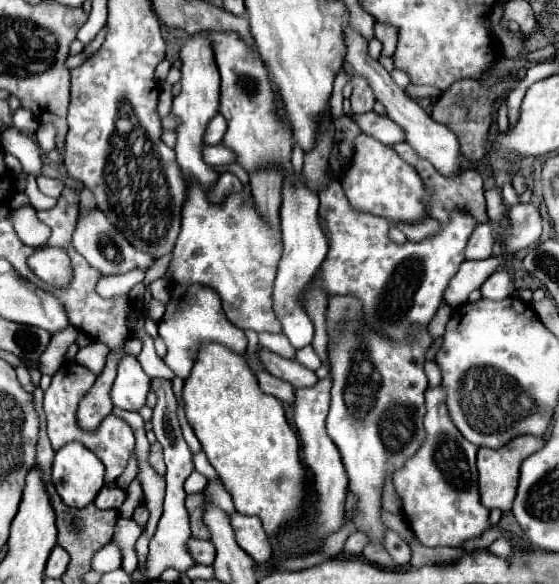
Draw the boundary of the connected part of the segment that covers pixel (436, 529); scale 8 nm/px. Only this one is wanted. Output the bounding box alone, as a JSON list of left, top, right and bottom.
[393,385,489,547]

